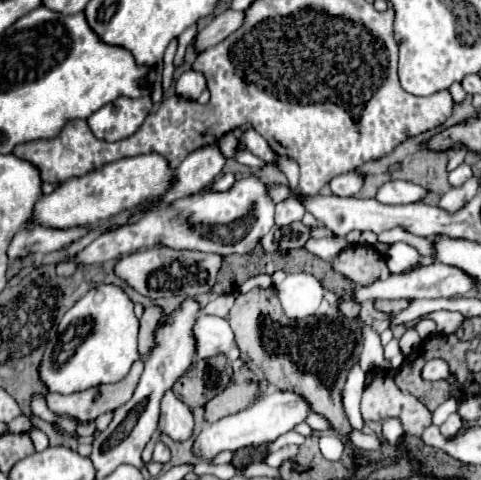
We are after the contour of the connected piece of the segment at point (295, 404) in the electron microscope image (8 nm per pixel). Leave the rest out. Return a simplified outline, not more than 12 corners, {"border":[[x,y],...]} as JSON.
{"border":[[268,391],[206,425],[192,453],[212,463],[260,447],[308,417],[296,393]]}

